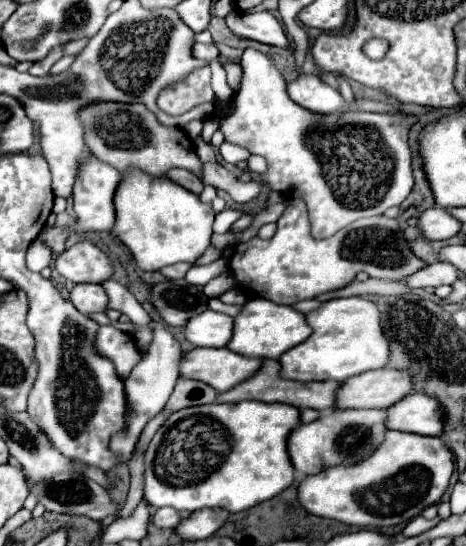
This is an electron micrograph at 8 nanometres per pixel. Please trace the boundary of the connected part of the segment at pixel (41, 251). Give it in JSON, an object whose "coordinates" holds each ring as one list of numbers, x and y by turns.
{"coordinates":[[43,232,33,240,33,244,27,250,27,268,31,272,41,272,43,268,47,268,51,262,51,250,47,248,45,240,43,240]]}

